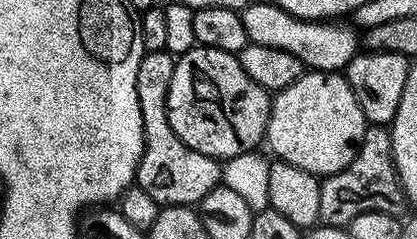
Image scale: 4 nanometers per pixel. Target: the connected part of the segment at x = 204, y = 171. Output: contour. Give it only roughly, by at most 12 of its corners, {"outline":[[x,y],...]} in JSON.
{"outline":[[177,57],[138,62],[144,149],[135,187],[161,206],[199,205],[221,161],[170,126]]}

